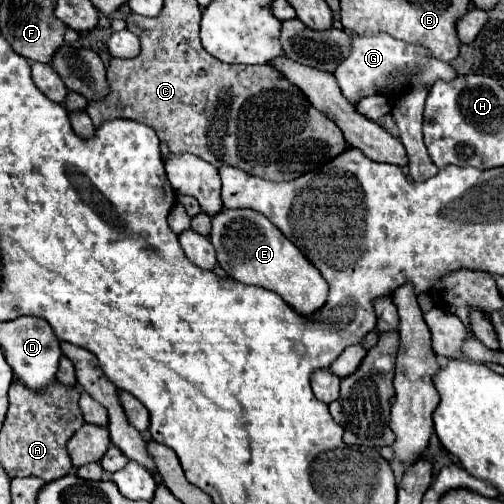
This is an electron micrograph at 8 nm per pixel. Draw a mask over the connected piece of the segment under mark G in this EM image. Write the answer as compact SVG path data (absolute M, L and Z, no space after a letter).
M352 34L352 52L336 68L334 76L338 80L338 86L340 86L342 94L352 104L356 104L360 98L372 96L372 94L384 94L388 100L396 102L410 86L406 86L404 90L390 88L388 86L388 76L390 76L392 70L406 70L406 68L412 68L412 66L418 66L420 74L410 78L410 86L416 86L416 84L432 86L436 80L452 80L452 78L456 78L456 70L448 62L436 60L436 58L428 56L426 50L422 50L418 46L412 46L412 44L406 44L402 40L396 40L396 38L388 36L388 34L376 34L376 36L358 36L358 34Z

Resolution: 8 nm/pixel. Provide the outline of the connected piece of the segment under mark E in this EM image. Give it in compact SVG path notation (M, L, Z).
M224 208L212 218L210 242L216 248L218 264L230 278L280 294L300 316L310 316L326 304L328 284L320 270L264 214Z

